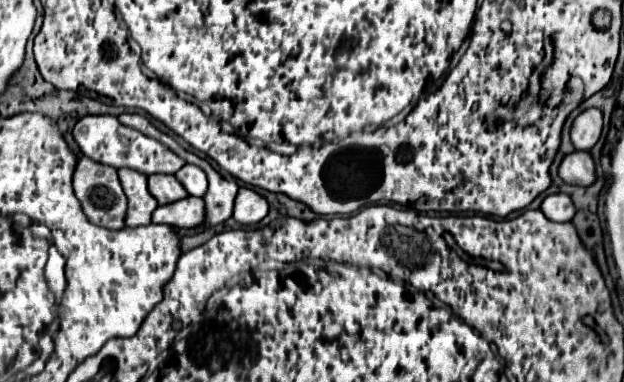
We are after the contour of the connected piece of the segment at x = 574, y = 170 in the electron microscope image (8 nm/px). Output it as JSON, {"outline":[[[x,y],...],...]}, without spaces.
{"outline":[[[574,151],[566,155],[558,173],[568,185],[588,187],[596,181],[596,165],[588,151]]]}

